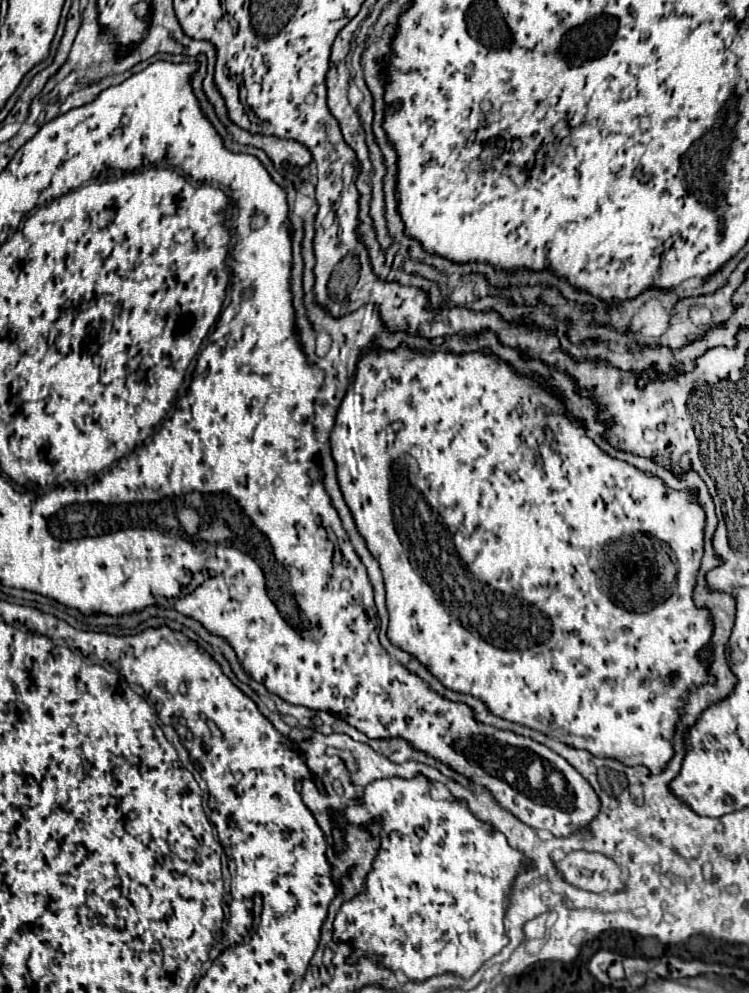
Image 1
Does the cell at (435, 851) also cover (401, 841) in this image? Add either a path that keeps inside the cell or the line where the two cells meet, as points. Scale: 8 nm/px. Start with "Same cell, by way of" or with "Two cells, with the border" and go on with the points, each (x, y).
Same cell, by way of (419, 867)

